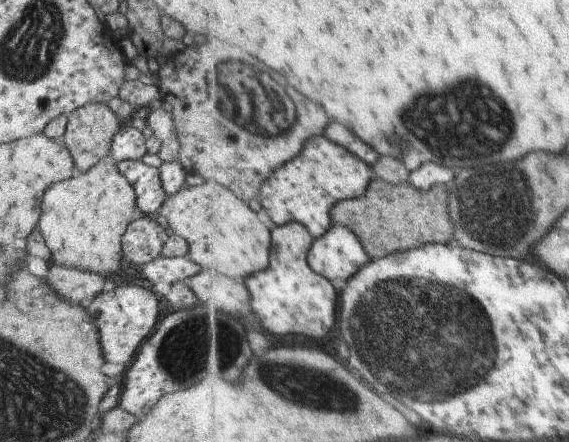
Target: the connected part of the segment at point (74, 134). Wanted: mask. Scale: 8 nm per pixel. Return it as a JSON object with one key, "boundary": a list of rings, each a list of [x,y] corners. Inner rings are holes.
{"boundary":[[[86,103],[80,109],[68,113],[66,126],[61,138],[61,145],[68,151],[72,157],[73,166],[76,171],[88,171],[94,163],[100,159],[110,160],[109,146],[112,135],[118,131],[120,124],[114,111],[110,111],[108,103]]]}

